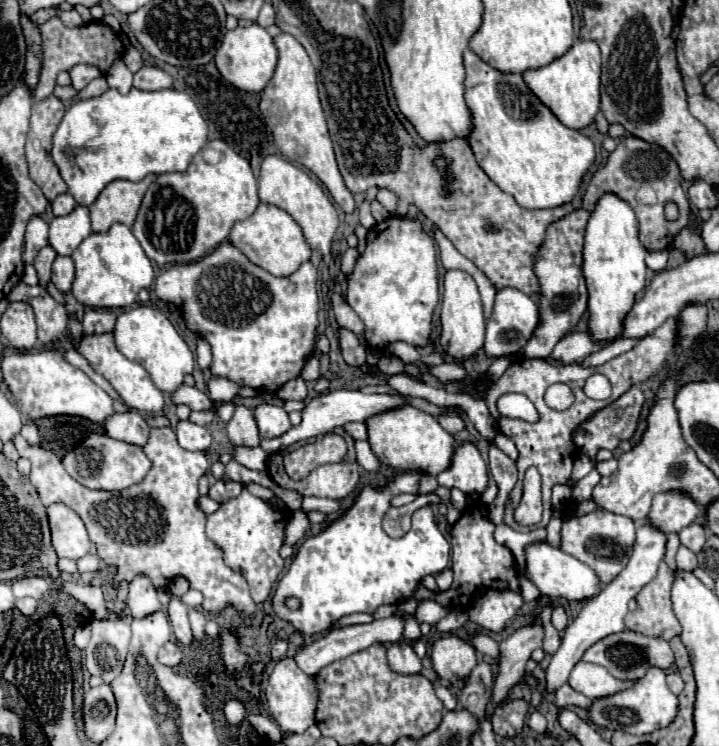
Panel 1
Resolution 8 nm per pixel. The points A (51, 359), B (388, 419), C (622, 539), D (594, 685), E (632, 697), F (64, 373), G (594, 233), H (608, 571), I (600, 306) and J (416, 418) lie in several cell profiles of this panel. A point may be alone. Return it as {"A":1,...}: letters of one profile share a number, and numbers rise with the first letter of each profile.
{"A":1,"B":2,"C":3,"D":4,"E":5,"F":1,"G":6,"H":3,"I":6,"J":2}

